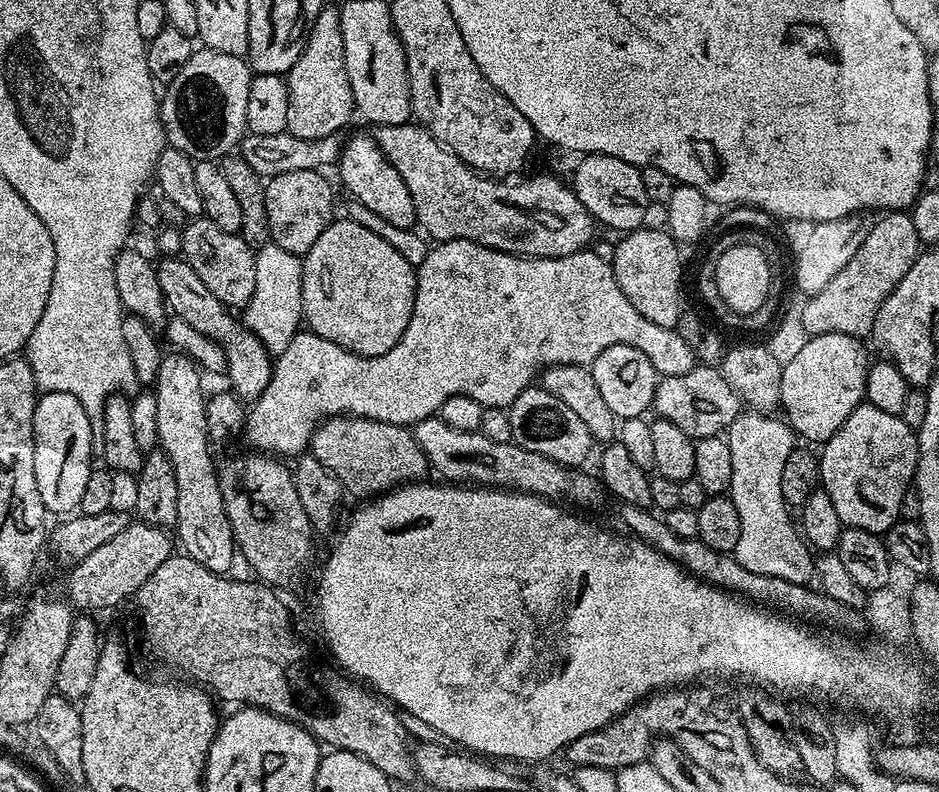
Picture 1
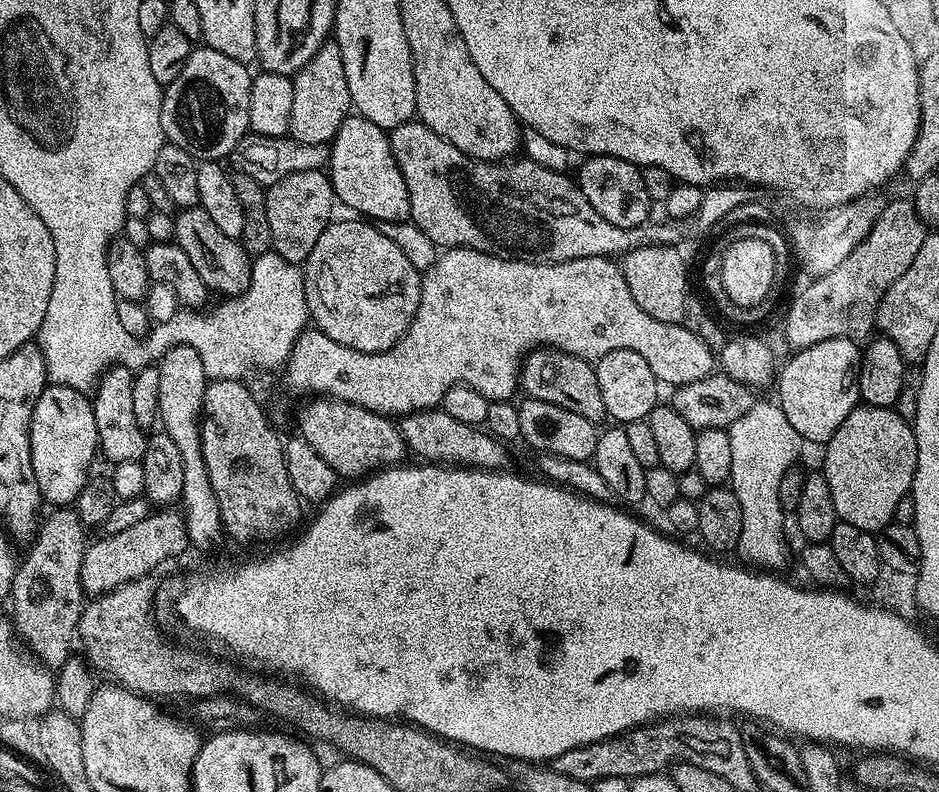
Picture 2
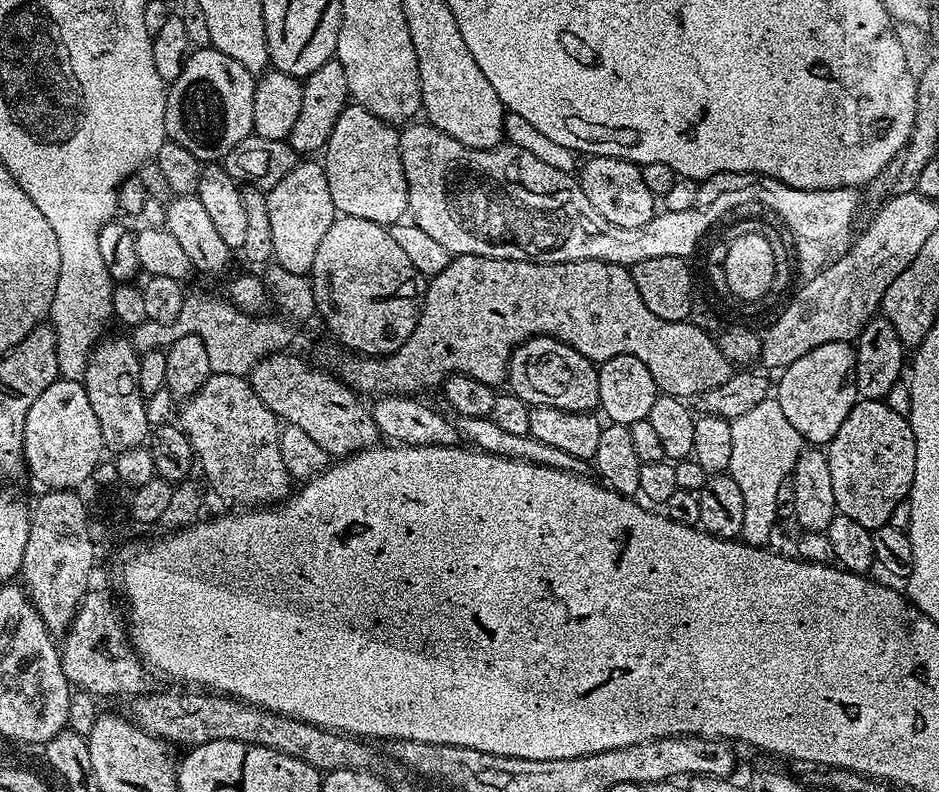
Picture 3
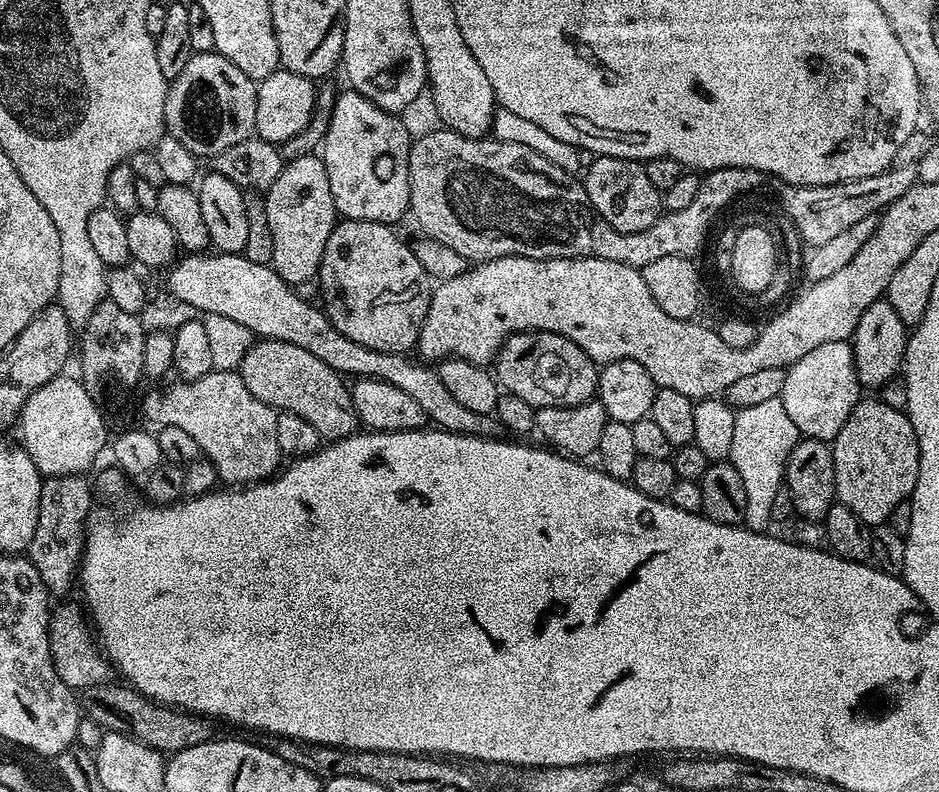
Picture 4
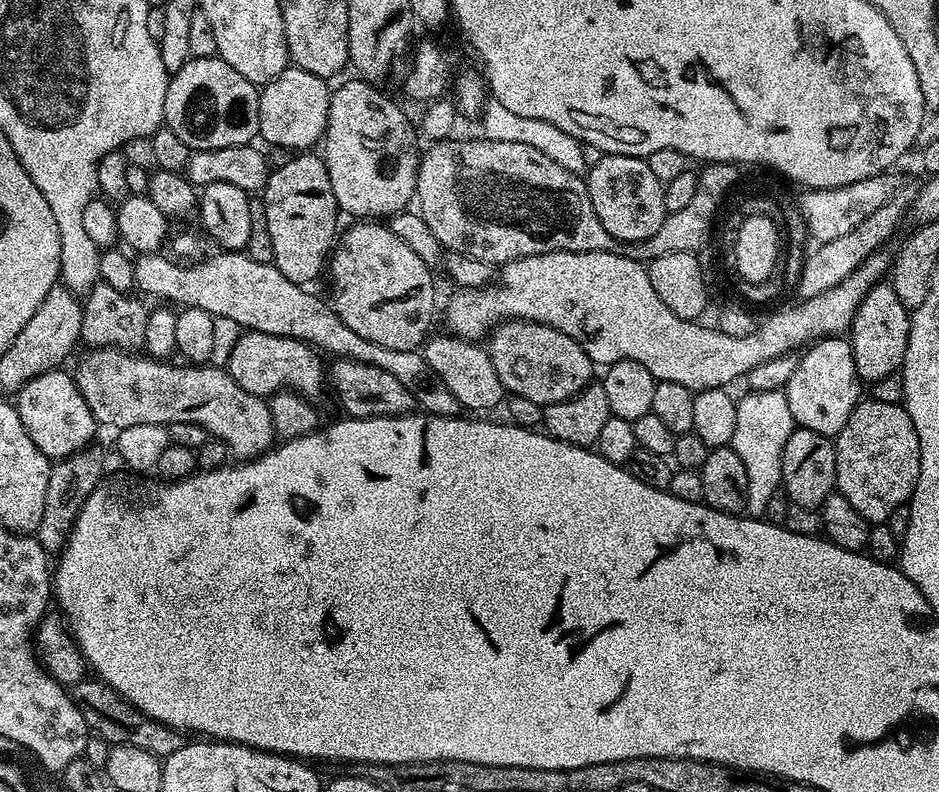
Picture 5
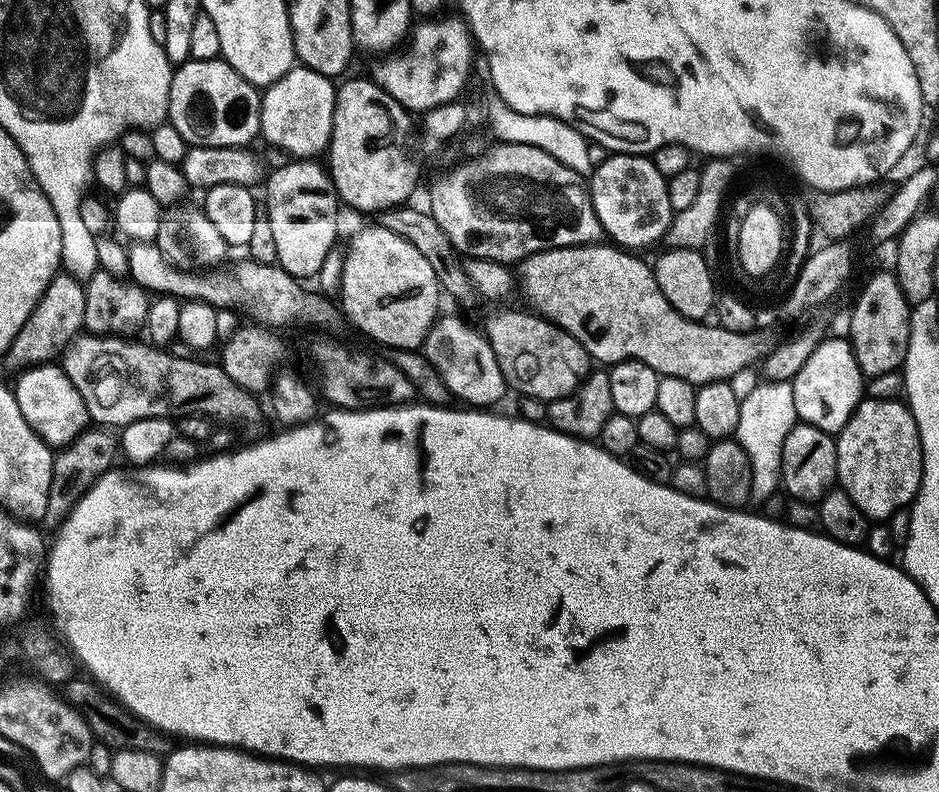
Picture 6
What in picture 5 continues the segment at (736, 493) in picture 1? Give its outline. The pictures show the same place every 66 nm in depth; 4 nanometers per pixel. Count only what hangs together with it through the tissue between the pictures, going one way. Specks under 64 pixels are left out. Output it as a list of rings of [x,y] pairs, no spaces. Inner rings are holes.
[[[749,391],[747,395],[741,395],[736,406],[738,426],[734,426],[730,447],[736,451],[738,458],[742,458],[742,466],[746,466],[747,515],[760,518],[766,510],[766,502],[770,502],[771,496],[781,491],[783,451],[793,432],[794,421],[790,414],[790,402],[783,391]]]

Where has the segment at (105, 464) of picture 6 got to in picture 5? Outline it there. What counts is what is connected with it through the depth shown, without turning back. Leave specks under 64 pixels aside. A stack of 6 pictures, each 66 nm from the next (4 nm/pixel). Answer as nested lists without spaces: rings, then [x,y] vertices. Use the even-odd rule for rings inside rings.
[[[89,446],[65,460],[53,463],[46,482],[46,510],[42,513],[40,528],[34,534],[49,554],[56,554],[68,543],[74,522],[90,494],[101,487],[100,475],[104,472],[104,452],[97,446]]]

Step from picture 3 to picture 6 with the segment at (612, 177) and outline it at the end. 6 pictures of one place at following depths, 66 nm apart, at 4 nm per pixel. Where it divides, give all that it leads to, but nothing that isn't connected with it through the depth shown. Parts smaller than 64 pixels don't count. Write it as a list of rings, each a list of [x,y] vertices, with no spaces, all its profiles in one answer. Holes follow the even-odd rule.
[[[609,154],[604,162],[593,167],[590,182],[587,190],[592,198],[592,209],[598,214],[605,237],[613,245],[640,250],[636,248],[648,248],[667,237],[674,215],[668,182],[647,155]]]

